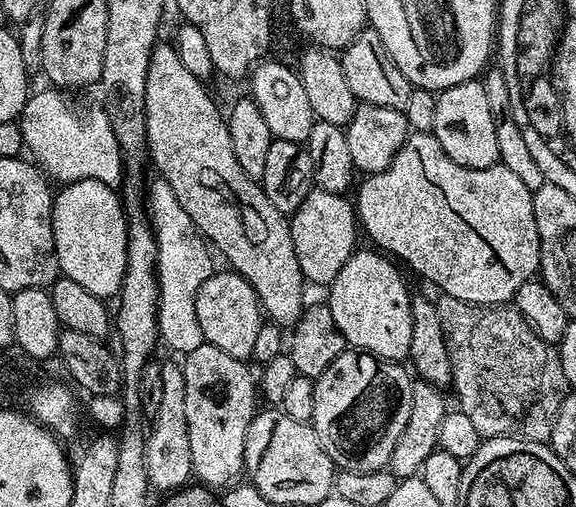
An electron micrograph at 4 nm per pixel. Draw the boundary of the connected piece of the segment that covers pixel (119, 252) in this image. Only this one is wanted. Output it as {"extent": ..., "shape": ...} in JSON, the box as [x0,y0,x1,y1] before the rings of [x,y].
{"extent":[53,180,127,297],"shape":[[[77,180],[60,191],[53,197],[53,241],[60,275],[79,282],[96,296],[116,297],[127,266],[127,221],[122,197],[98,180]]]}

